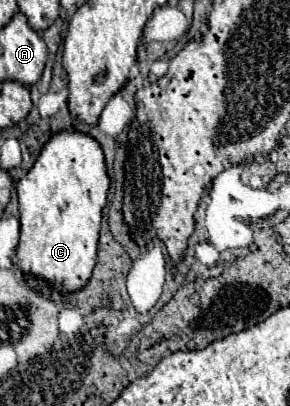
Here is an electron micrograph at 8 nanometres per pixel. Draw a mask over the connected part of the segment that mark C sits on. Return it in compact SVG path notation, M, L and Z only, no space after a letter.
M78 129L52 133L26 181L20 181L16 189L20 203L18 261L22 271L46 279L60 293L84 287L96 263L102 209L110 189L102 145Z

